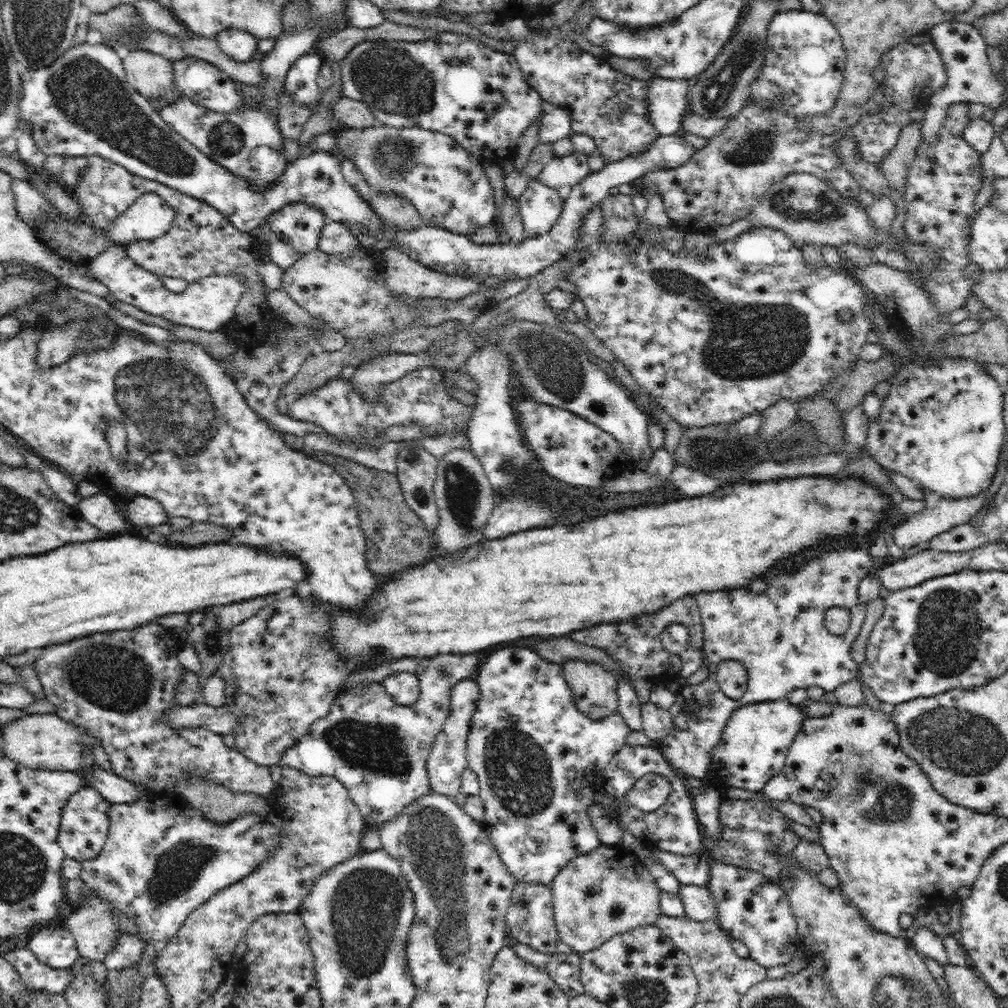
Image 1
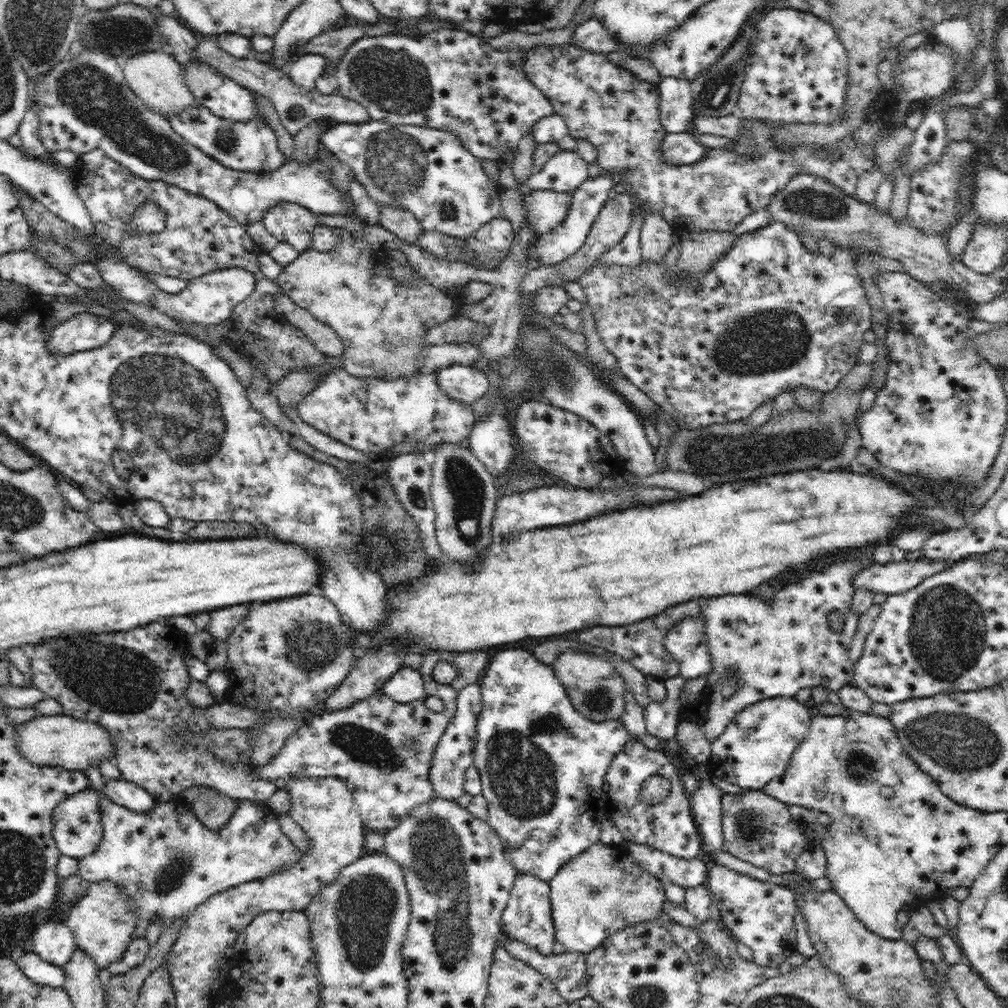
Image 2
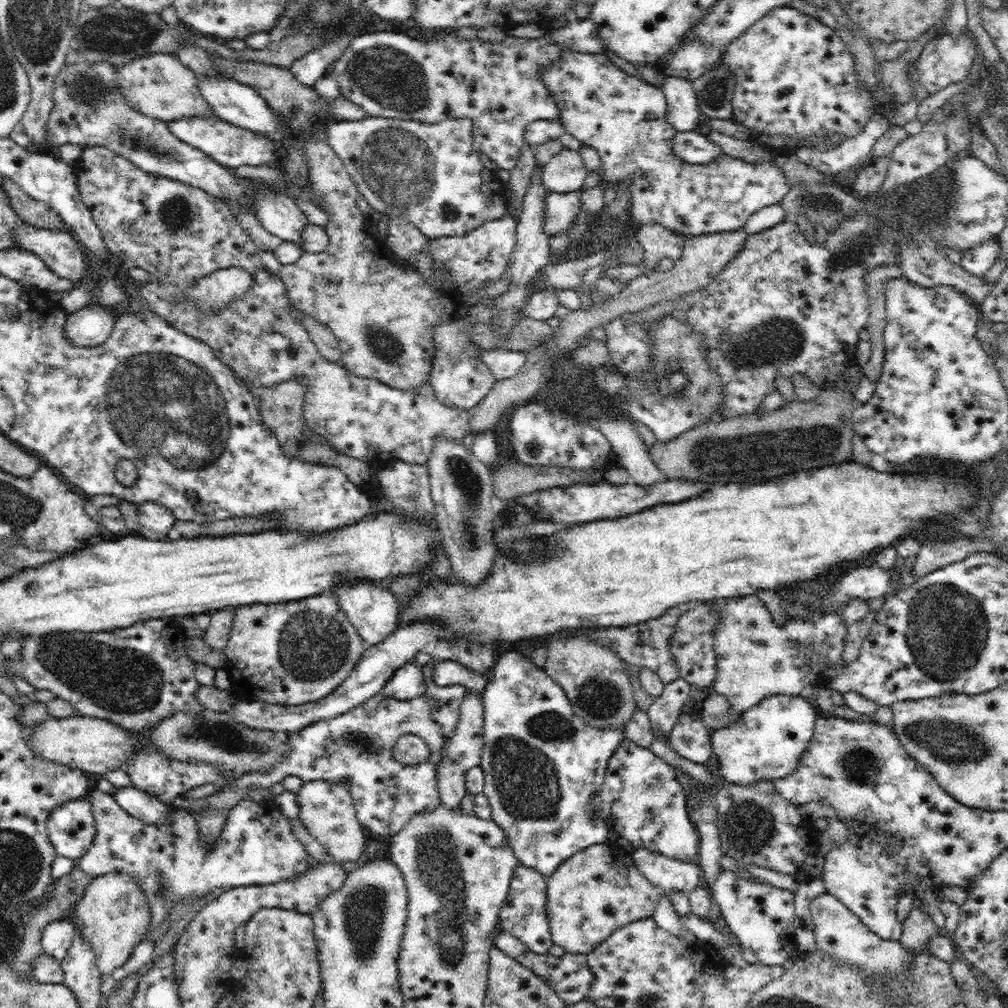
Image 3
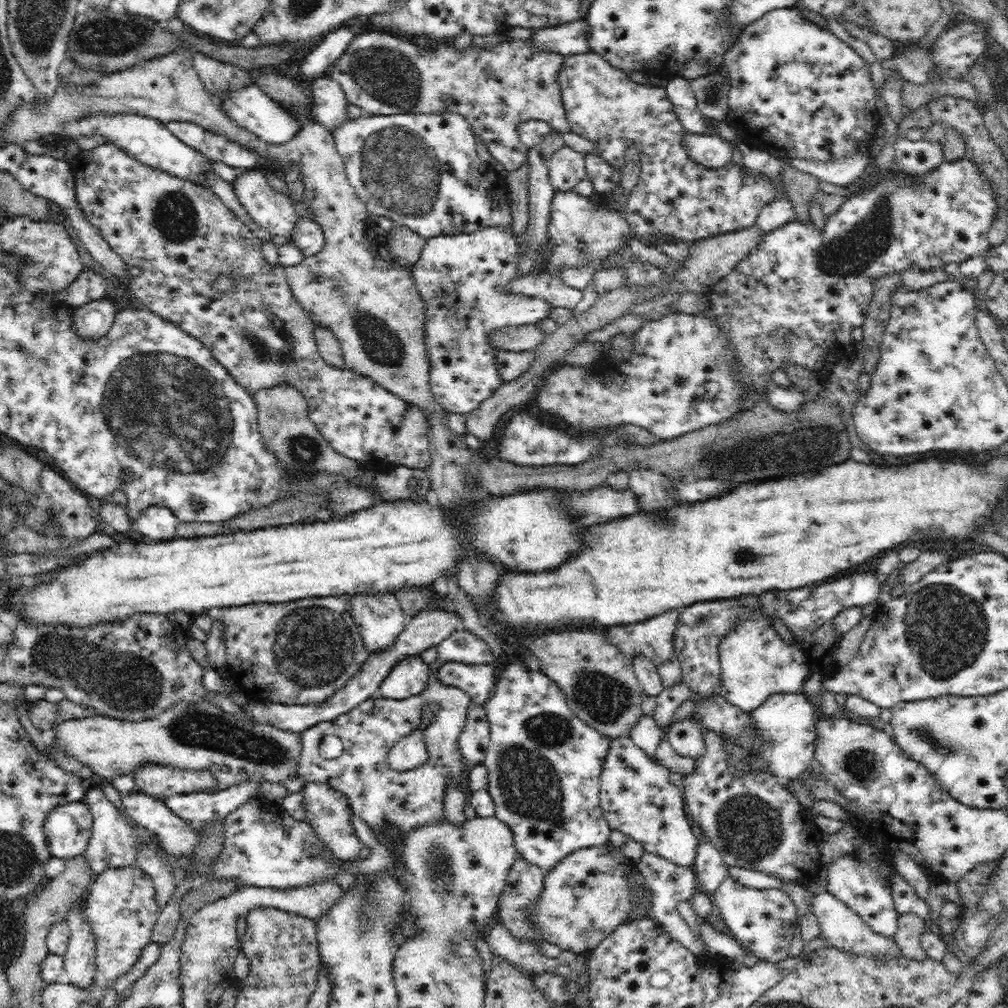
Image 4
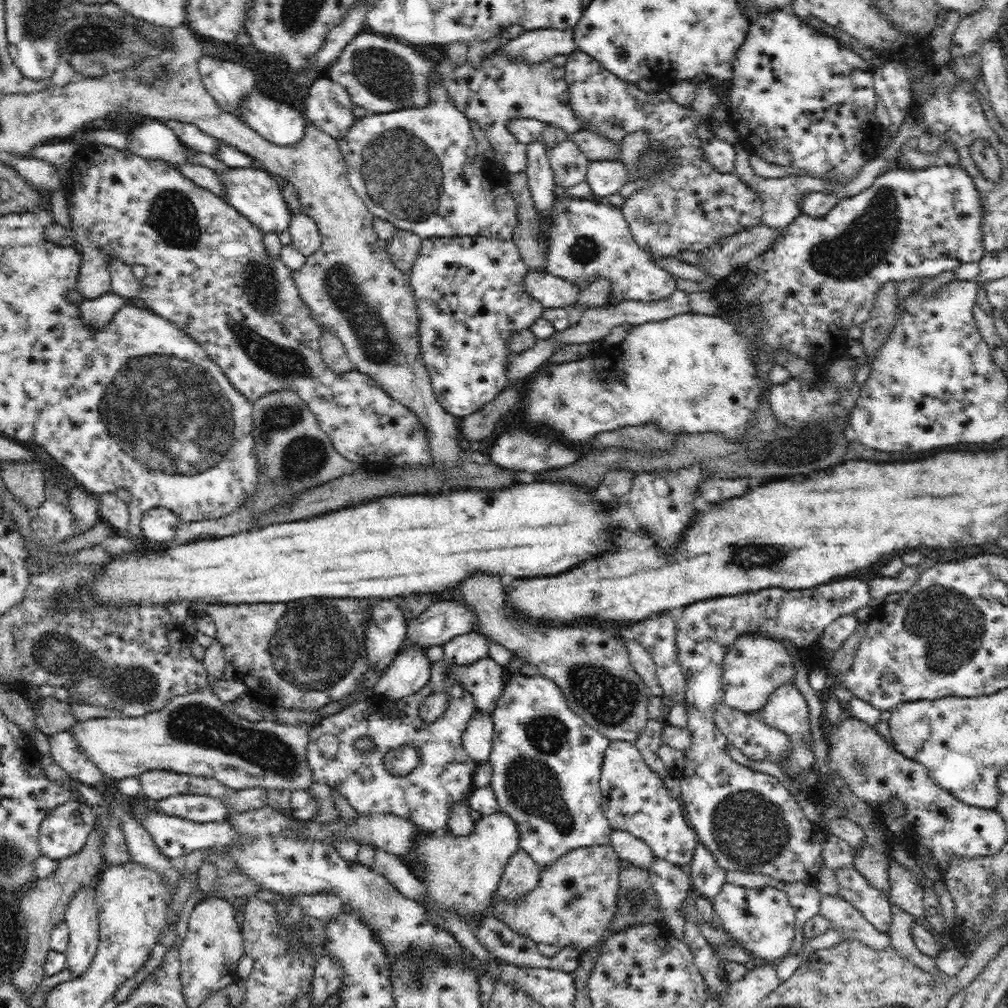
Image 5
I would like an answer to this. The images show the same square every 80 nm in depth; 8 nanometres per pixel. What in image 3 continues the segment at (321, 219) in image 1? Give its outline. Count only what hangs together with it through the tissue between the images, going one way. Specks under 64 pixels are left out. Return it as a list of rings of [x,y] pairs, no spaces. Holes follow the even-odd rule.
[[[262,188],[256,190],[256,192],[257,194],[253,197],[257,211],[255,216],[262,224],[262,227],[283,241],[300,245],[303,238],[303,231],[309,223],[304,212],[301,212],[300,208],[297,208],[295,200],[289,198],[284,193],[270,193],[269,190],[262,191]]]

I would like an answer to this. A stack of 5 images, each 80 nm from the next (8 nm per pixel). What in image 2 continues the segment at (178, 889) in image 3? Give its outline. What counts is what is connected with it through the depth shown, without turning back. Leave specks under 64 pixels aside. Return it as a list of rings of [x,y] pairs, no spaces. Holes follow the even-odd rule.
[[[106,795],[100,798],[100,813],[101,820],[103,820],[104,830],[102,832],[102,840],[98,844],[95,852],[89,854],[88,856],[79,859],[79,875],[90,883],[102,882],[102,880],[109,880],[110,882],[115,882],[121,890],[125,890],[126,894],[129,894],[129,898],[133,900],[136,905],[135,910],[137,910],[137,918],[139,918],[141,924],[147,926],[152,920],[156,918],[161,918],[162,924],[174,920],[174,918],[180,916],[188,917],[195,908],[202,904],[204,901],[208,900],[211,896],[216,893],[225,891],[226,889],[232,888],[233,886],[238,886],[242,883],[247,883],[259,878],[267,877],[268,875],[274,874],[278,869],[289,865],[290,863],[295,863],[300,858],[301,851],[294,846],[292,841],[288,839],[288,836],[282,833],[280,829],[280,824],[278,821],[278,814],[275,814],[266,804],[254,803],[254,801],[240,801],[239,808],[236,810],[235,814],[229,819],[229,822],[224,825],[220,830],[214,831],[206,828],[200,823],[200,820],[190,811],[190,805],[177,797],[172,797],[170,800],[165,800],[160,802],[155,800],[154,810],[148,812],[148,814],[138,814],[132,810],[128,811],[128,808],[124,808],[112,802]]]

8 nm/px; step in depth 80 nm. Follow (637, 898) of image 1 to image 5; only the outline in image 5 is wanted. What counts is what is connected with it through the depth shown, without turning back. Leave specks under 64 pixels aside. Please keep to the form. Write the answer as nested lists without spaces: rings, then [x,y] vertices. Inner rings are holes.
[[[611,843],[571,850],[540,868],[540,882],[524,898],[513,902],[496,896],[489,914],[536,944],[543,942],[556,949],[574,947],[584,952],[602,938],[618,911],[620,860]]]

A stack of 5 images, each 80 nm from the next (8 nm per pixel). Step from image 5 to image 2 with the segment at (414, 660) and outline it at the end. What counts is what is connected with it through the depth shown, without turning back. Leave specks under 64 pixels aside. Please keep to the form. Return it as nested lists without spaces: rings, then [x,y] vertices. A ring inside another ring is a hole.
[[[401,666],[383,686],[383,692],[397,704],[412,703],[416,700],[425,700],[424,684],[419,669]]]

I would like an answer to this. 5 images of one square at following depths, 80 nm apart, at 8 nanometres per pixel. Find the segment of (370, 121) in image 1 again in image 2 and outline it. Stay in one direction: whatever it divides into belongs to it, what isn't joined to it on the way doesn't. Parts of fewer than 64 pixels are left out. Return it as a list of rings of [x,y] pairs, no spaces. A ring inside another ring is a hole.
[[[214,35],[198,36],[198,39],[199,43],[195,48],[196,58],[200,62],[208,63],[216,70],[220,70],[236,84],[252,92],[260,93],[270,100],[279,114],[281,123],[291,135],[295,135],[303,126],[324,116],[334,118],[339,123],[347,122],[348,124],[360,124],[360,122],[368,122],[371,119],[364,105],[346,98],[338,92],[325,95],[317,88],[304,90],[289,77],[287,69],[272,68],[269,63],[260,62],[254,57],[236,58],[219,47],[218,39]]]

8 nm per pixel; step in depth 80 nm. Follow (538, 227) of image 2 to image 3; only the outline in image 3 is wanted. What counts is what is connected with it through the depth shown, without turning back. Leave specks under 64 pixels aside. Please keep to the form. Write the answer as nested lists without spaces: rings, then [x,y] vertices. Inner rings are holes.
[[[582,189],[566,193],[549,192],[544,198],[544,233],[550,236],[554,234],[566,234],[582,210]]]

